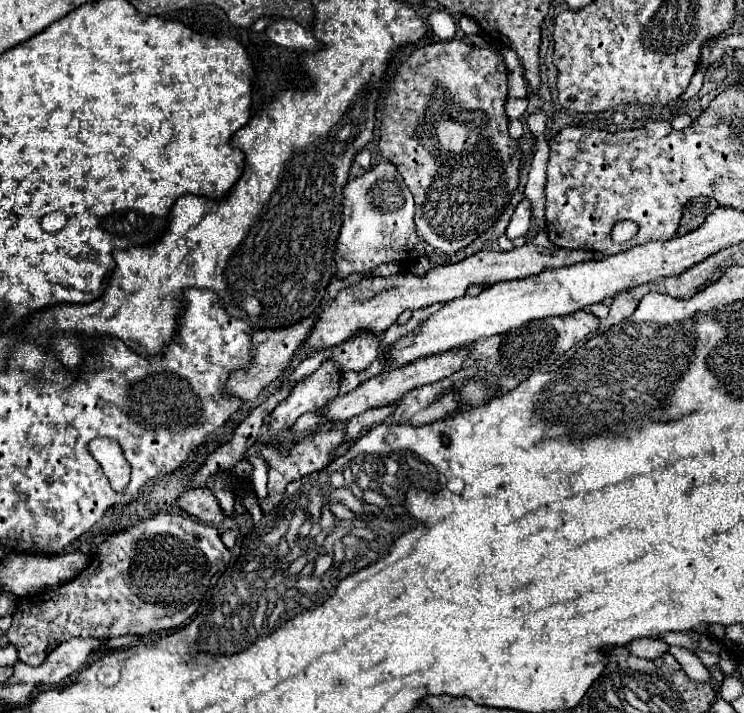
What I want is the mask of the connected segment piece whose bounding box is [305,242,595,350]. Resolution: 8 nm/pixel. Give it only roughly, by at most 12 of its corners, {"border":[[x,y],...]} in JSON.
{"border":[[525,244],[477,252],[423,278],[365,278],[325,304],[309,350],[369,330],[381,336],[405,310],[587,262]]}

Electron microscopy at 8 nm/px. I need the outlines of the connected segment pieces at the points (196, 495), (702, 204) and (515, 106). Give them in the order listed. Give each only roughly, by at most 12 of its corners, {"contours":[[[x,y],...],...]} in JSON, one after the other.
{"contours":[[[207,486],[185,492],[179,506],[207,524],[225,518]],[[696,197],[683,209],[679,234],[699,228],[717,202]],[[509,98],[505,104],[509,120],[521,118],[527,98]]]}

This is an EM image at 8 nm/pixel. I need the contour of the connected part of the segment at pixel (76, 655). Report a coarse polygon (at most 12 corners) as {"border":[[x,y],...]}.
{"border":[[71,638],[45,662],[81,668],[87,656],[107,640]]}

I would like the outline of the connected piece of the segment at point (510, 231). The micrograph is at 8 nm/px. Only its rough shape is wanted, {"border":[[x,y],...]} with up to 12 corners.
{"border":[[517,204],[505,234],[509,240],[525,236],[531,226],[531,204]]}

